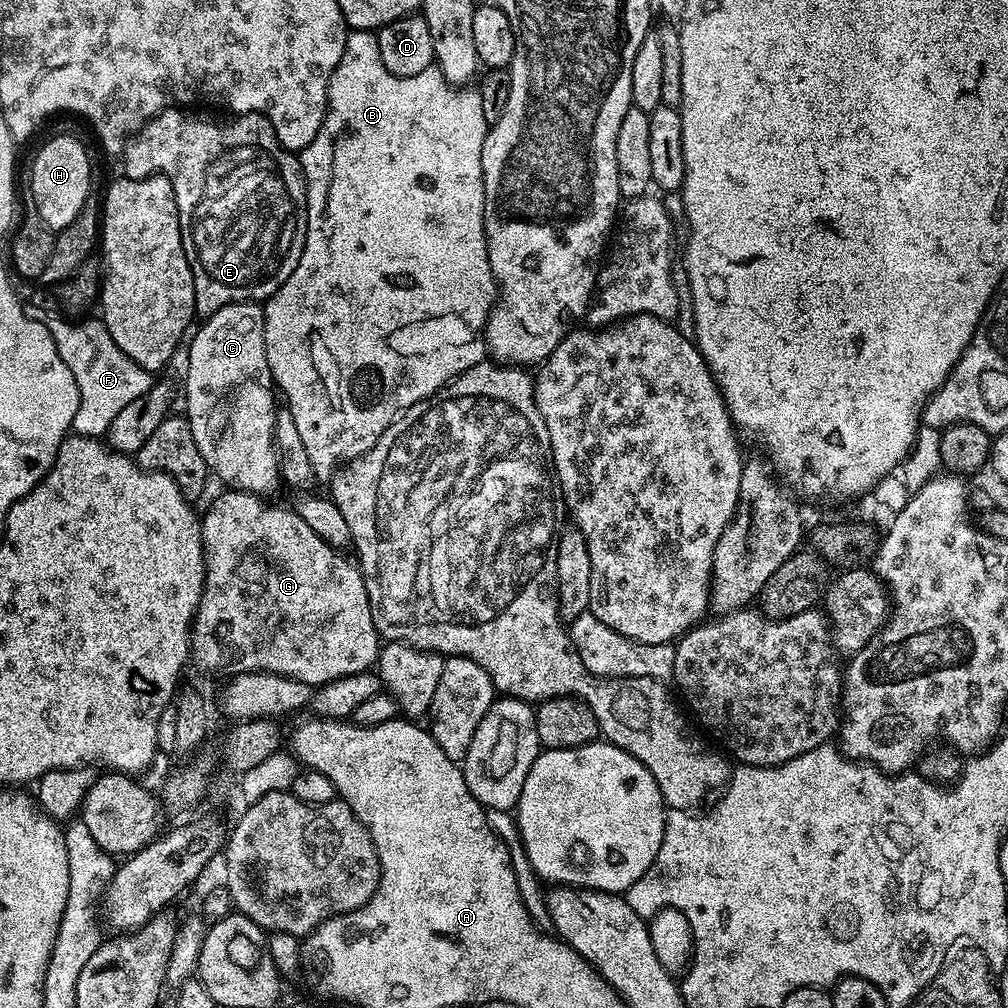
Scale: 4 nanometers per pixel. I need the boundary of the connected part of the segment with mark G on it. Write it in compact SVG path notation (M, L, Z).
M224 490L224 493L213 502L208 508L208 513L203 513L200 521L200 533L202 534L202 546L204 547L204 589L200 594L200 604L196 607L195 615L192 618L190 627L190 664L196 667L200 672L228 672L227 674L239 674L241 672L273 672L279 676L290 676L298 682L306 682L313 686L319 686L330 682L334 678L342 678L346 674L358 674L359 672L369 671L376 663L376 657L380 655L382 647L382 637L374 626L374 618L372 617L372 607L370 606L370 598L366 594L366 586L364 585L364 575L361 574L359 567L351 559L350 561L344 557L343 551L337 550L329 546L326 542L322 542L322 538L318 538L318 534L314 534L314 530L310 530L310 526L302 519L299 511L288 508L271 508L268 504L263 504L259 495L250 492L241 492L239 490Z

